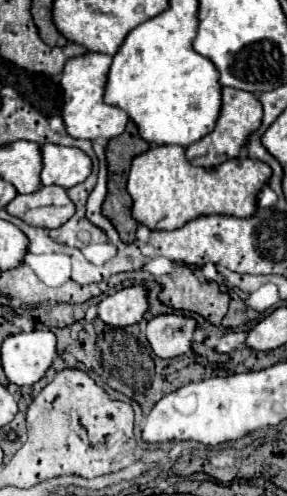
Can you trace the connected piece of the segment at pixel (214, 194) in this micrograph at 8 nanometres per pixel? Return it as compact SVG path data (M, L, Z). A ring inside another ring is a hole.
M177 145L151 147L131 163L127 191L133 197L133 219L153 231L173 231L201 215L253 217L257 195L269 183L271 167L259 159L241 155L221 167L193 167L185 159L185 149Z

